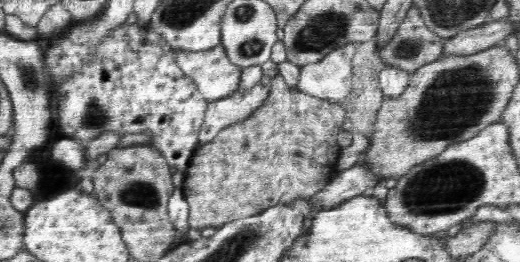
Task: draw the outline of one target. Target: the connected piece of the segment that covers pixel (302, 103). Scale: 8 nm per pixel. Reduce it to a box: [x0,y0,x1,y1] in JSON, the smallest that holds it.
[181,76,346,235]

